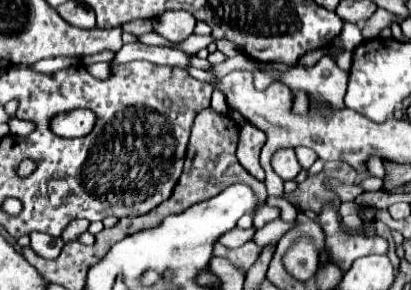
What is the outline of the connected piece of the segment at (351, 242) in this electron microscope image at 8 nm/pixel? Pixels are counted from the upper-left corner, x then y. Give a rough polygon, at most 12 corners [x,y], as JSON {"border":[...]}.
{"border":[[323,206],[319,220],[327,234],[333,264],[343,272],[353,260],[385,254],[383,238],[349,236],[337,212]]}

